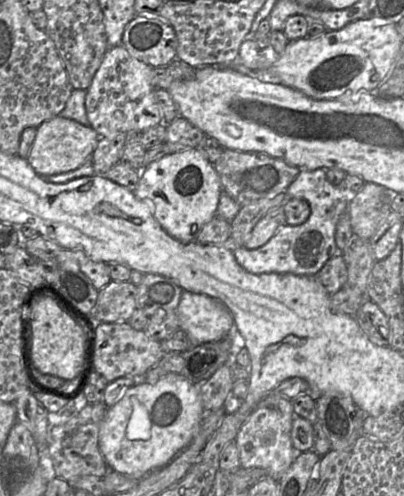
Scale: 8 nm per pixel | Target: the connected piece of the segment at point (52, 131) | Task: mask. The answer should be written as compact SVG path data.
M58 115L37 127L36 136L27 156L27 161L40 176L72 171L91 157L99 138L99 135L92 127L83 126L74 120Z

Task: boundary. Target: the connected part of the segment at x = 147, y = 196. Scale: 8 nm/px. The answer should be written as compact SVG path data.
M197 148L171 153L140 172L134 195L149 203L160 227L183 244L195 242L202 228L217 216L222 183L214 165Z

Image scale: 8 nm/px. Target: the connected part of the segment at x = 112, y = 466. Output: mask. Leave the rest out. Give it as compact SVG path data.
M164 376L158 381L138 381L121 399L106 408L98 433L99 450L110 470L133 479L142 479L168 464L192 442L205 412L198 387L181 376Z

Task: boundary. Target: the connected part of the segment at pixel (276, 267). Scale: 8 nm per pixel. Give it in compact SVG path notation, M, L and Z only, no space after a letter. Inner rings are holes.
M326 169L300 170L286 190L287 198L305 200L310 206L309 218L302 224L280 227L263 246L248 250L233 248L236 262L247 272L255 275L267 273L291 273L299 276L315 276L325 263L336 256L339 250L335 243L336 225L347 211L350 195L343 186L332 185L326 177Z

